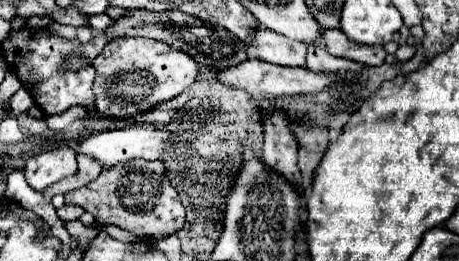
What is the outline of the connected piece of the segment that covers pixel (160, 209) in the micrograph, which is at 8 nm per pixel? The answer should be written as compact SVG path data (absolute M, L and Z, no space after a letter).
M136 159L122 165L122 173L118 169L104 169L96 181L88 183L82 189L66 193L66 203L80 205L88 213L92 213L94 221L102 227L116 225L140 237L152 237L158 233L172 235L178 233L184 225L184 205L178 201L176 189L168 183L162 161Z

